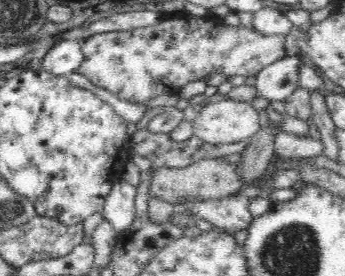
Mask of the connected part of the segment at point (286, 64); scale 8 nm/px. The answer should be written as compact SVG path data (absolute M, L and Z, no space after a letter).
M294 55L281 58L277 60L277 62L265 66L265 68L256 76L255 87L258 94L270 101L287 100L287 98L289 98L289 96L299 88L299 70L301 70L303 64L304 62L301 61L297 55Z

